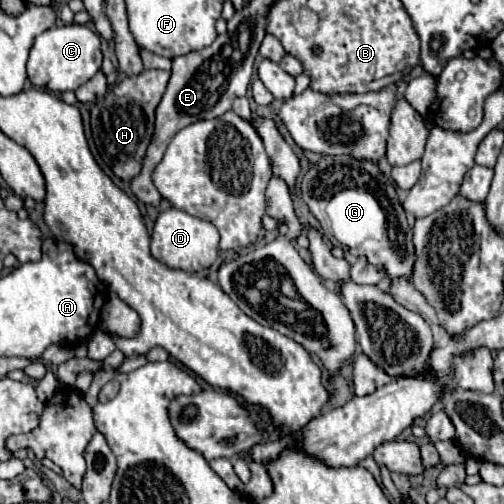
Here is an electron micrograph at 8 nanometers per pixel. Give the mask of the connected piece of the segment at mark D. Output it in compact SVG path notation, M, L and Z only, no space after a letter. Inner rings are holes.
M166 209L154 221L154 231L150 239L150 255L170 269L180 269L186 273L198 273L208 269L218 257L218 229L204 219L192 217L180 209Z

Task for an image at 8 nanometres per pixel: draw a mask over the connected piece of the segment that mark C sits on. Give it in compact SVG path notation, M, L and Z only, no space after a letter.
M72 23L46 29L34 39L28 57L28 79L32 81L34 87L44 87L54 93L76 91L82 83L86 83L96 75L100 65L102 65L102 53L98 33L88 29L86 25Z

